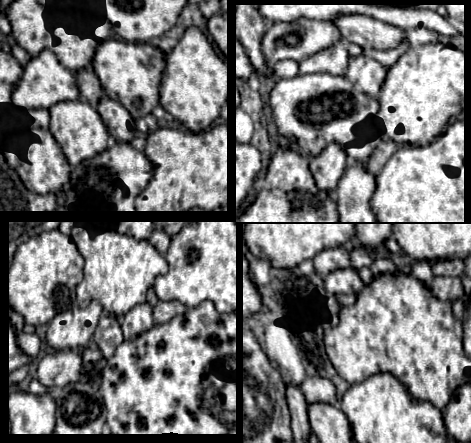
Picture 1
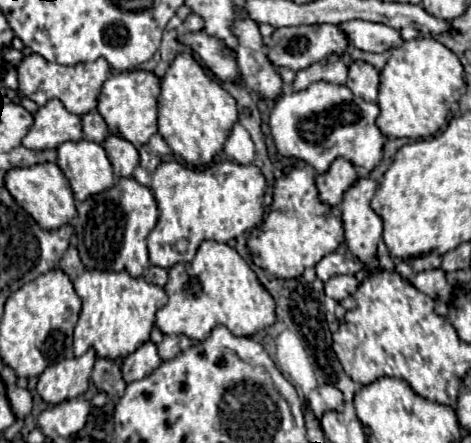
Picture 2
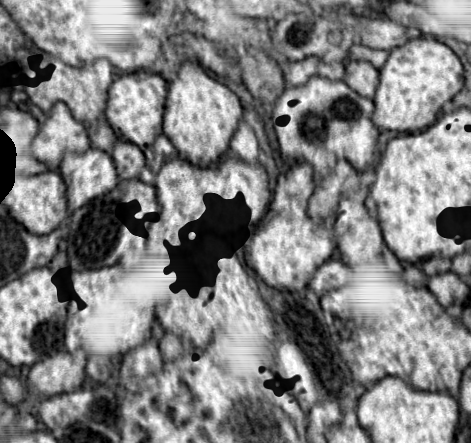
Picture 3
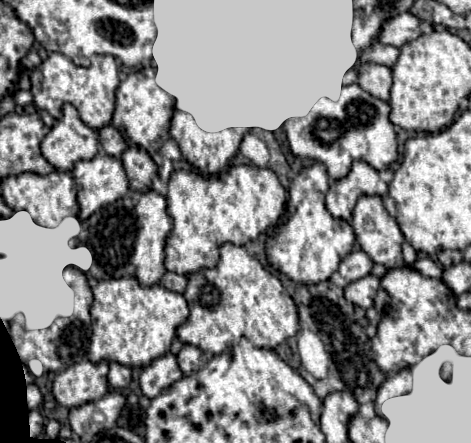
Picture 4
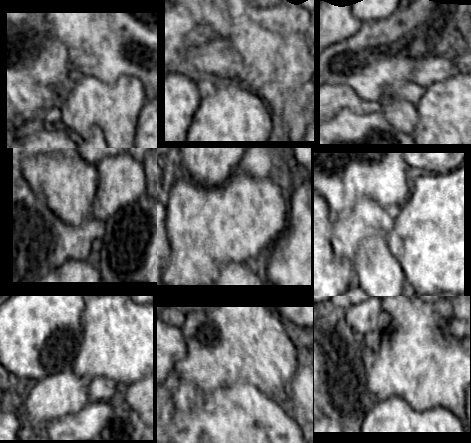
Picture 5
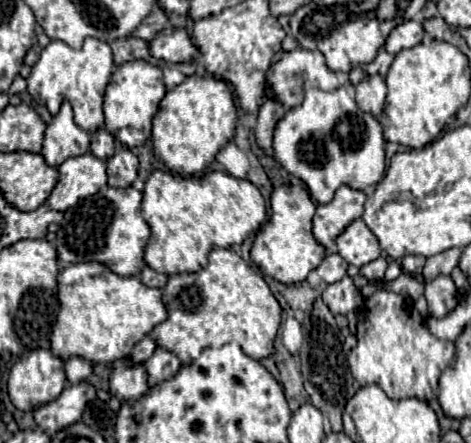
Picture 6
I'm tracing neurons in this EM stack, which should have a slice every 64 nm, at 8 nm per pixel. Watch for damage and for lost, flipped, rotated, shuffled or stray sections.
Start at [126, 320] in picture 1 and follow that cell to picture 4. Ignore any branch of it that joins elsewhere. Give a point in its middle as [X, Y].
[164, 371]

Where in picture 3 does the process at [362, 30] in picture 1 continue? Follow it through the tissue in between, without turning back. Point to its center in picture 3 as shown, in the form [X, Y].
[377, 33]

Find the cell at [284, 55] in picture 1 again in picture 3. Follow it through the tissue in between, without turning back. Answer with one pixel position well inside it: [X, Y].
[328, 35]

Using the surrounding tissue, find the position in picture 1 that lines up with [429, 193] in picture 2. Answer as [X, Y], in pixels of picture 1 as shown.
[424, 200]

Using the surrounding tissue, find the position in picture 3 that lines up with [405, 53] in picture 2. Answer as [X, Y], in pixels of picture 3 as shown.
[405, 51]

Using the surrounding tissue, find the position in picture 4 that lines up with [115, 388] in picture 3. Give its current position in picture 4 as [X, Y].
[137, 393]

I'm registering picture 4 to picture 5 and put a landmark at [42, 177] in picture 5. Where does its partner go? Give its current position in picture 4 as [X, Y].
[16, 190]

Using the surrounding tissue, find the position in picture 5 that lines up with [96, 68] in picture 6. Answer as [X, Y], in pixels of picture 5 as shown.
[129, 101]

